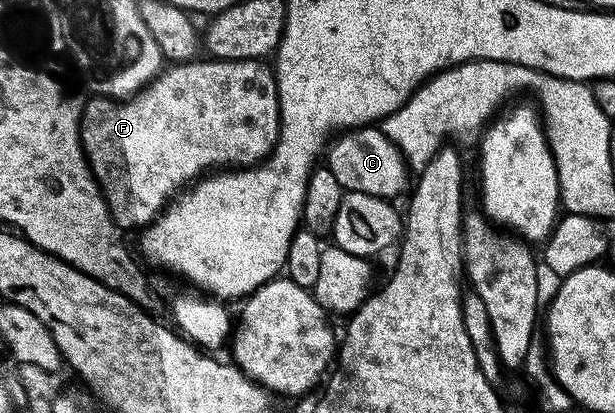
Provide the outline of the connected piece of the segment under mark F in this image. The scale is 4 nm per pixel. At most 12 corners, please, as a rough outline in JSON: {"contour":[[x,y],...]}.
{"contour":[[261,59],[182,61],[84,102],[120,229],[281,130]]}

